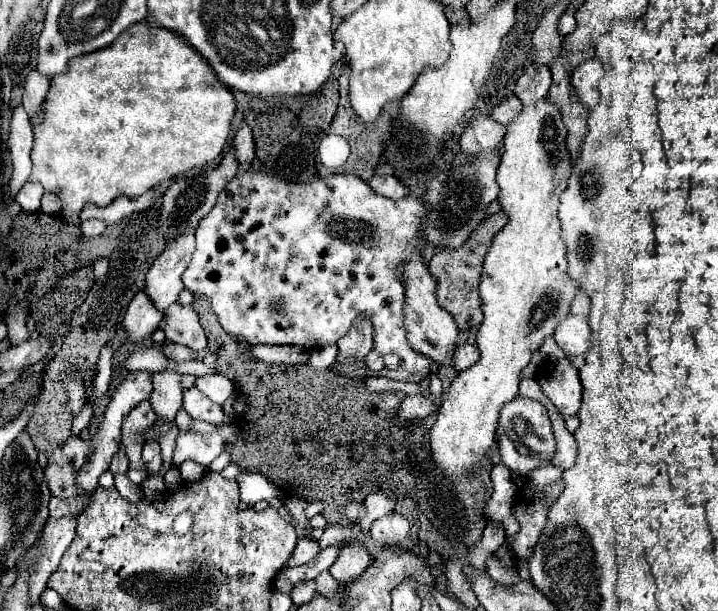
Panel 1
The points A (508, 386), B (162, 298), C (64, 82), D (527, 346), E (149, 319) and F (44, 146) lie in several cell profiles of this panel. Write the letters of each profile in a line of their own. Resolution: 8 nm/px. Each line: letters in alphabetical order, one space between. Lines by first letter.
A D
B
C F
E

